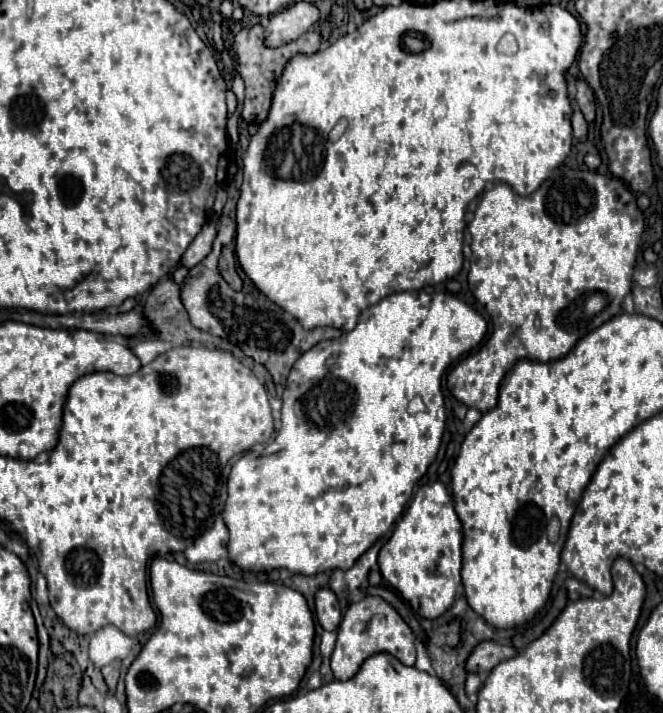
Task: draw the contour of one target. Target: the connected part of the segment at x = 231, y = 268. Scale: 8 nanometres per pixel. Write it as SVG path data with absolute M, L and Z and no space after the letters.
M223 254L223 256L221 256L221 260L219 260L219 272L221 272L221 276L225 278L225 282L227 282L233 290L241 290L243 282L241 282L241 278L239 278L239 274L237 274L235 260L233 260L231 254Z

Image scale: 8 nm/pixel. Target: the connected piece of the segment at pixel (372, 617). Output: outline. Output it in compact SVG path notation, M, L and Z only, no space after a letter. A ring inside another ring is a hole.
M365 596L359 602L351 604L345 612L339 630L337 630L337 646L331 656L331 670L337 680L349 680L355 676L365 658L377 652L389 652L401 660L405 666L415 664L415 634L405 624L405 620L395 612L391 604L387 604L381 596Z

